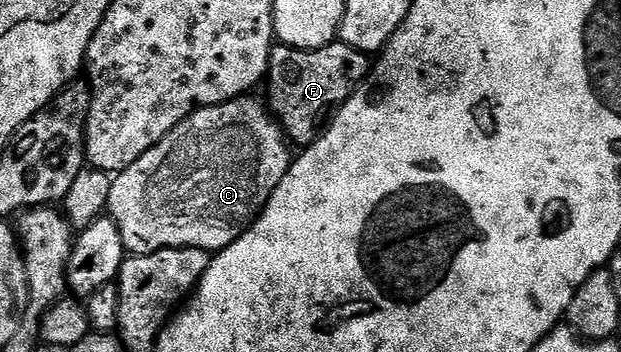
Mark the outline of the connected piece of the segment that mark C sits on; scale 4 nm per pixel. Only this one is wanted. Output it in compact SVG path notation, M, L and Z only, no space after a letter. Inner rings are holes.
M245 95L221 105L194 110L157 145L150 147L146 155L134 159L130 167L113 176L106 213L118 227L129 254L141 257L163 249L219 251L252 226L294 160L280 122L274 119L261 98L260 101L256 95Z

